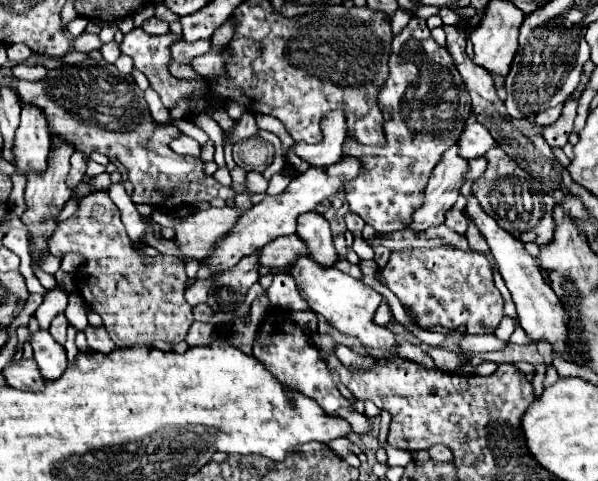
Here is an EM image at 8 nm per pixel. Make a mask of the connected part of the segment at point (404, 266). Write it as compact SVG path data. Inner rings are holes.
M441 246L441 248L417 248L417 250L403 250L393 252L389 258L389 264L381 270L385 278L385 286L407 306L413 308L417 314L417 326L431 328L459 328L465 326L467 334L485 334L495 332L503 318L503 298L499 290L493 284L493 270L485 256L479 256L475 252L463 252L459 248Z

